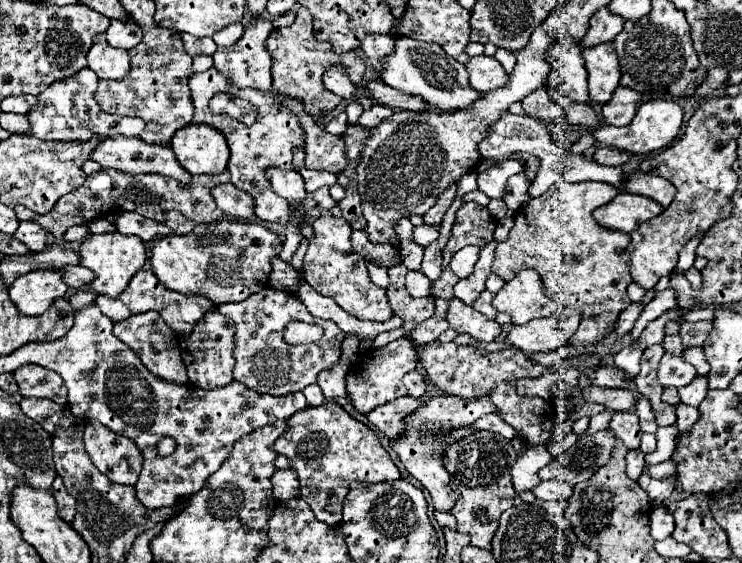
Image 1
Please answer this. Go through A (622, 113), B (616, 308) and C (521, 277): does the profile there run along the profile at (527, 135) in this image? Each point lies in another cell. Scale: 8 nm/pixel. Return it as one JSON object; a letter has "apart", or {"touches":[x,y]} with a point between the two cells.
{"A":"apart","B":{"touches":[582,181]},"C":"apart"}

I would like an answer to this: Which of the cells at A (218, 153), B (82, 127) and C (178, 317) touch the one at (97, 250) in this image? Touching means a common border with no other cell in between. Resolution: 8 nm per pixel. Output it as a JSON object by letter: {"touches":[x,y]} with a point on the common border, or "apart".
{"A":"apart","B":"apart","C":{"touches":[121,291]}}

